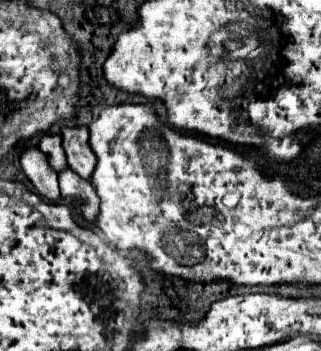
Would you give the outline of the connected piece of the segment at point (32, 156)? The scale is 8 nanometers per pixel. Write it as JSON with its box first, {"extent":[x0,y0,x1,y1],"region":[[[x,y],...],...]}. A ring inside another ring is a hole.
{"extent":[21,149,61,201],"region":[[[27,149],[21,155],[21,167],[29,181],[33,183],[35,191],[47,201],[61,201],[57,173],[49,167],[45,155],[39,149]]]}

